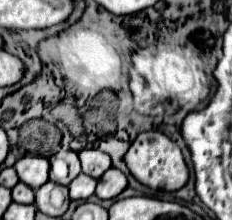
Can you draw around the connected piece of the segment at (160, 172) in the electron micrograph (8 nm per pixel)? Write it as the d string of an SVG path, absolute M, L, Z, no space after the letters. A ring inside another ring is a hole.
M146 131L146 133L140 133L136 137L136 141L132 143L132 147L128 149L126 157L124 157L130 173L140 181L144 183L146 187L150 189L158 189L158 191L178 191L182 189L188 179L190 179L190 169L184 161L184 155L180 151L180 147L170 139L166 137L164 133L160 131Z

